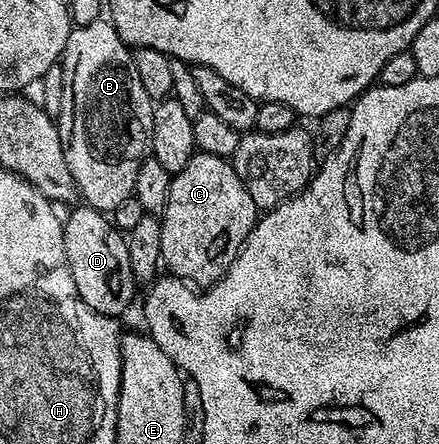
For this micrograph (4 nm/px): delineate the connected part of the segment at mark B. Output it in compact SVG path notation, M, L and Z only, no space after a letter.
M99 19L71 28L60 64L64 87L62 112L56 118L56 128L62 137L68 171L89 208L113 211L124 203L124 199L134 196L136 175L140 175L140 167L151 156L155 102L150 100L148 91L144 91L140 83L131 46L123 41L109 20Z

